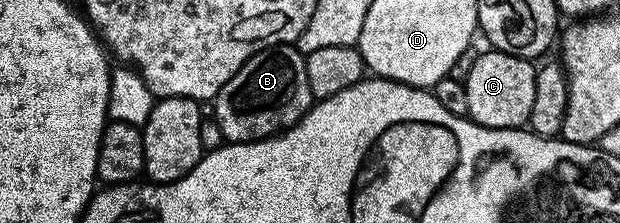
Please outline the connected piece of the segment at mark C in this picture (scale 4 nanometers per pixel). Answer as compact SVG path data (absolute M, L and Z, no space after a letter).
M495 48L477 56L465 79L468 117L480 126L495 130L514 130L528 126L530 108L534 108L534 80L537 67L529 59L519 58Z

